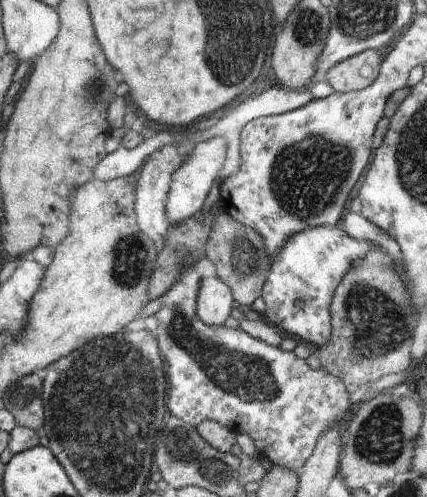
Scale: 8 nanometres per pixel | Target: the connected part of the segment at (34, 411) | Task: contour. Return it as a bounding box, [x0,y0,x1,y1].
[2,372,44,431]

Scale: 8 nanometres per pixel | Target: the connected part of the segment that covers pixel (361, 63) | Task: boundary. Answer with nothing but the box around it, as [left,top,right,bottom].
[325,49,381,93]

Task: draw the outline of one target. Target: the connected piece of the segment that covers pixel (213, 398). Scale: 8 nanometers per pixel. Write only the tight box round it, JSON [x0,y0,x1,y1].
[155,253,354,474]

